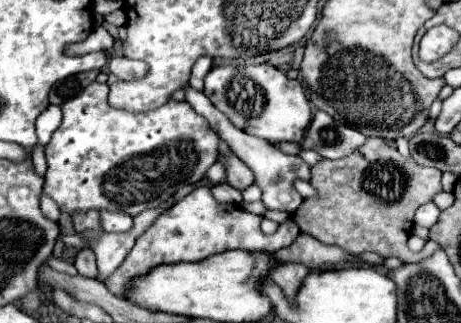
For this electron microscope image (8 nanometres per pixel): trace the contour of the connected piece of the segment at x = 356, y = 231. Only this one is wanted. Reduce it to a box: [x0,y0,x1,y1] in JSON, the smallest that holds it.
[291,138,441,262]

